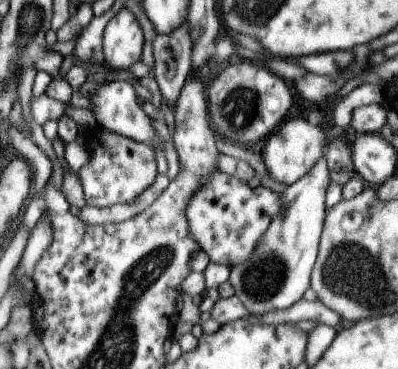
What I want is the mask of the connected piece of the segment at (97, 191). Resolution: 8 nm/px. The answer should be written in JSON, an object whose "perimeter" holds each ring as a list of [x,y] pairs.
{"perimeter":[[[95,123],[85,132],[90,158],[78,173],[85,206],[96,208],[109,207],[113,204],[126,204],[139,197],[149,187],[157,174],[155,156],[148,145],[123,137]]]}

